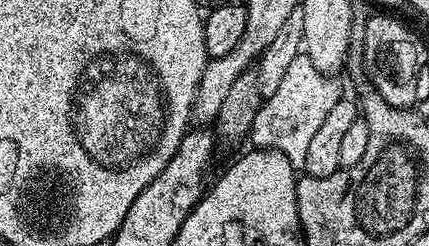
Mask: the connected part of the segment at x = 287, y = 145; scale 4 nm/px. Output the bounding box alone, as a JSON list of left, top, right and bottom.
[249,52,342,170]

